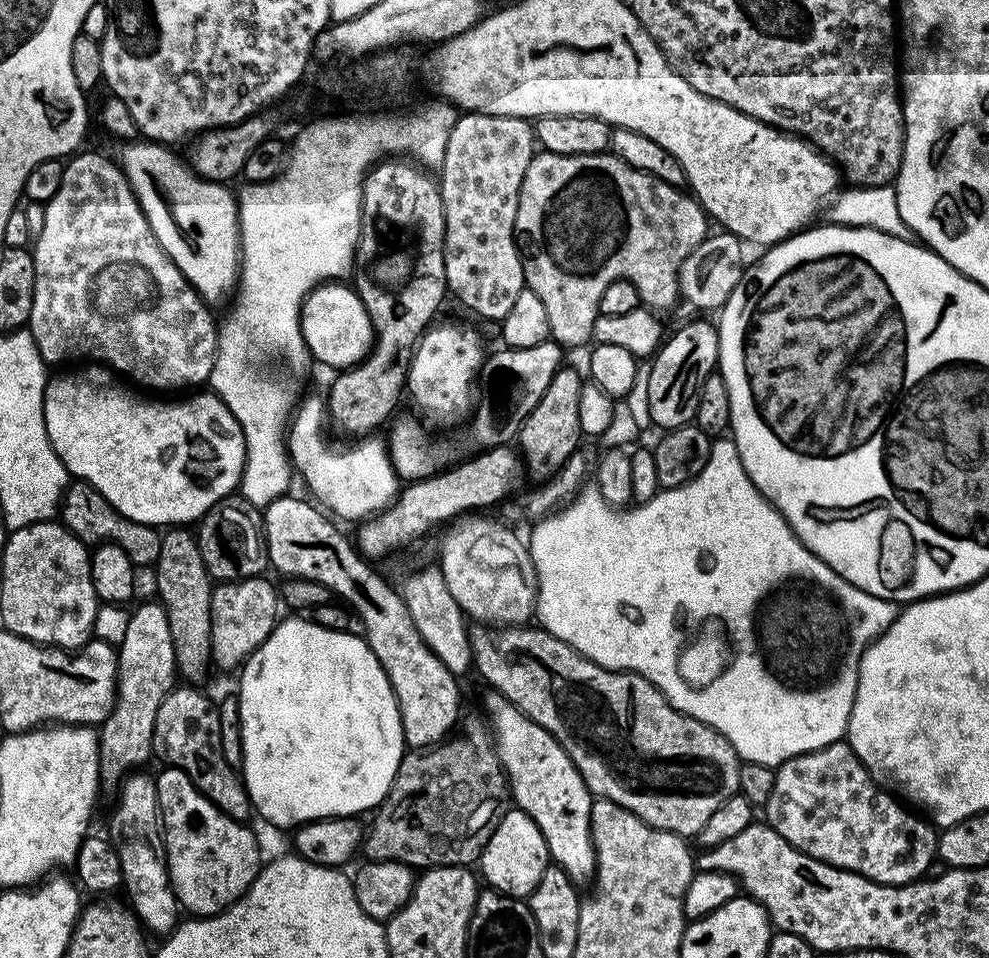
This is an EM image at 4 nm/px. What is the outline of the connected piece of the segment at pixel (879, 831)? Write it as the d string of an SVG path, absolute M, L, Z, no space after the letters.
M837 742L795 756L779 765L776 768L774 794L770 794L762 812L768 815L766 823L769 828L810 858L824 860L847 872L856 872L878 884L899 886L915 882L925 875L927 868L937 859L937 829L927 819L919 820L914 813L907 812L903 808L905 805L891 791L883 792L880 788L883 787L873 780L868 767L857 758L851 746L847 742Z

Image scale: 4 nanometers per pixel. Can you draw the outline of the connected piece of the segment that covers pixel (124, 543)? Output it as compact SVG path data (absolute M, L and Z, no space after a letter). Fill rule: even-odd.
M72 482L69 488L67 485L63 489L58 520L86 546L95 546L101 542L122 546L122 550L130 554L132 563L137 566L155 565L160 553L161 533L153 525L126 518L94 486L83 482Z

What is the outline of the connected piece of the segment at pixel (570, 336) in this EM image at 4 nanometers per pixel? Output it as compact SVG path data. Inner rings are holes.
M537 151L532 157L530 166L526 166L526 178L522 178L522 186L518 194L518 214L516 215L516 246L520 250L520 261L524 267L524 283L538 299L546 310L546 322L551 339L565 349L580 348L587 340L593 339L592 331L596 325L596 318L600 315L600 303L602 294L606 294L606 286L610 286L619 280L628 280L638 290L641 301L649 309L661 310L660 308L672 308L680 296L680 283L678 274L682 262L695 248L710 235L709 217L699 200L693 198L687 191L681 190L677 185L667 184L664 180L652 176L649 172L643 172L611 154L578 154L567 156L566 154L554 154L553 152Z

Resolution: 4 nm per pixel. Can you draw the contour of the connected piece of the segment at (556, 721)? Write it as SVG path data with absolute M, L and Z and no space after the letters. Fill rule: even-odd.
M473 627L470 632L470 639L472 641L472 662L475 671L480 671L492 683L489 685L495 691L504 695L515 708L522 710L522 714L526 714L534 723L542 726L542 730L546 730L557 740L562 746L562 750L566 750L570 762L574 762L574 766L582 774L582 778L593 797L609 800L626 810L630 810L638 818L642 818L642 822L646 822L652 828L673 832L685 838L699 837L702 826L706 826L706 822L710 822L710 814L714 814L714 810L718 810L730 797L739 793L740 766L742 761L732 748L732 743L722 733L714 731L710 725L703 724L700 720L679 712L645 676L639 676L637 672L615 672L612 668L603 668L602 665L594 663L590 658L586 658L578 650L574 650L566 642L559 640L558 637L551 636L549 632L545 632L543 627L532 627ZM535 660L548 672L532 672L536 668Z

